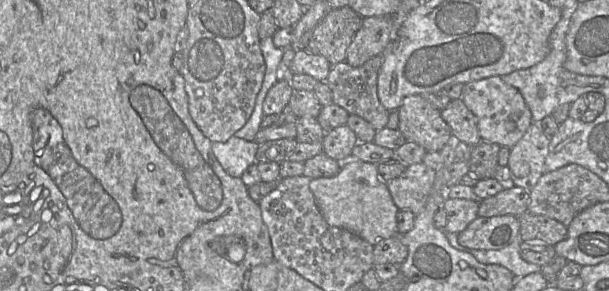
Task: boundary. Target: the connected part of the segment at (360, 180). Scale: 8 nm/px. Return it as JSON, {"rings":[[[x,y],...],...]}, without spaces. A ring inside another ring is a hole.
{"rings":[[[350,158],[342,163],[337,175],[311,179],[309,186],[324,220],[330,226],[350,231],[372,246],[397,235],[399,209],[393,202],[387,183],[379,178],[376,164]]]}

